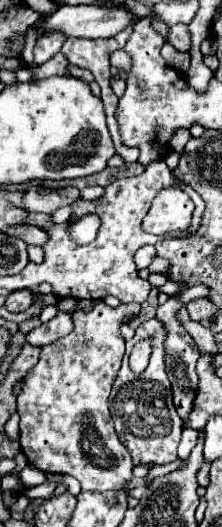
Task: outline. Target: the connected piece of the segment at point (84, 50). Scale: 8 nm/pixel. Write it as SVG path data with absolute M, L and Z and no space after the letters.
M134 18L134 20L126 26L126 30L118 32L118 34L116 34L116 36L112 36L112 38L95 40L69 37L62 46L62 54L68 58L68 62L70 62L72 66L88 68L88 70L94 74L96 82L100 84L100 88L102 88L102 96L100 96L100 98L102 98L104 108L106 108L106 122L108 122L108 130L110 130L110 134L112 134L112 140L114 140L114 146L116 146L118 154L124 158L124 162L126 162L126 164L130 164L130 162L136 162L136 160L138 160L139 150L134 146L126 146L126 144L122 142L122 138L120 138L120 126L118 126L118 120L116 120L118 96L116 96L116 94L112 92L112 88L110 88L110 54L112 54L114 50L118 50L118 48L124 48L124 44L128 42L128 38L130 38L130 34L132 34L132 30L134 30L134 24L136 24L136 22L138 22L138 20Z

